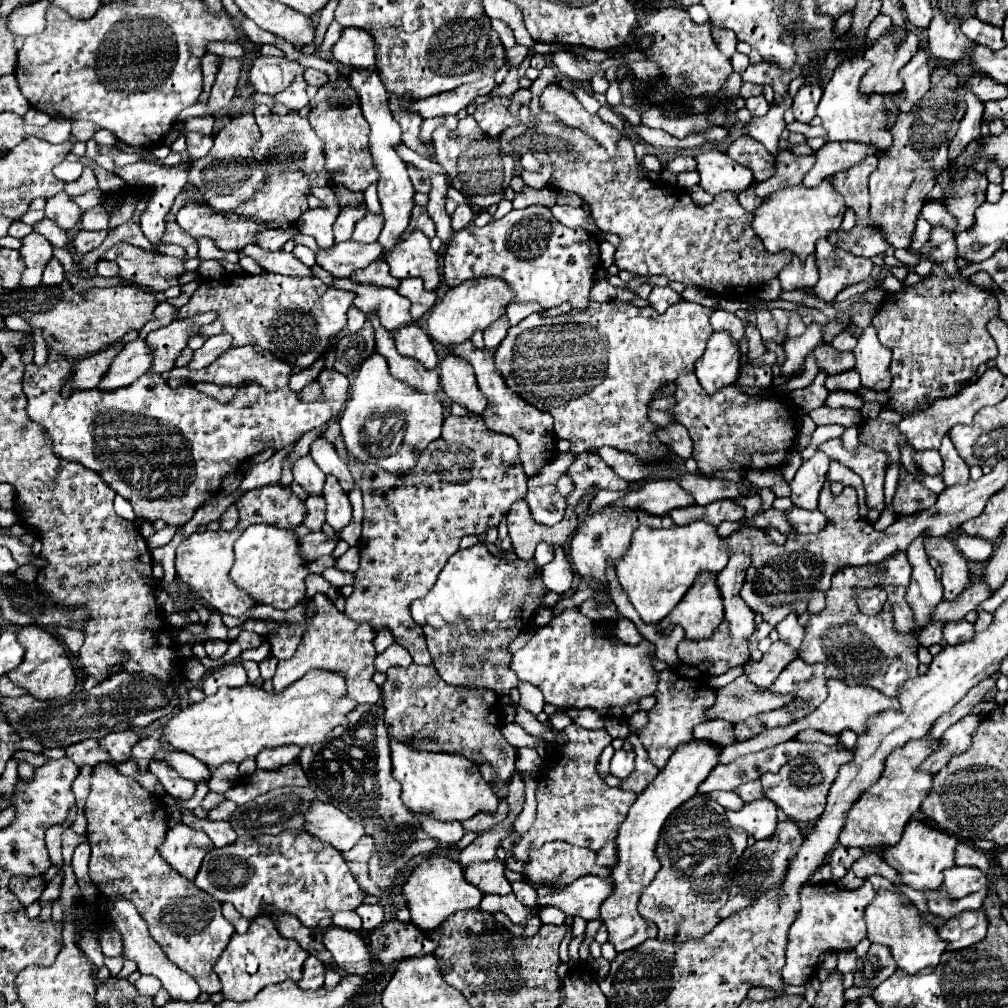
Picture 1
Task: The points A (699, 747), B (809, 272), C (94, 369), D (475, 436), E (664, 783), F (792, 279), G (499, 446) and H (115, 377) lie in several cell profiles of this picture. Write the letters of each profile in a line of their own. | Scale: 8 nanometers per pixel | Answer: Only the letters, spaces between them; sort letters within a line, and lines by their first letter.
A E
B F
C
D G
H

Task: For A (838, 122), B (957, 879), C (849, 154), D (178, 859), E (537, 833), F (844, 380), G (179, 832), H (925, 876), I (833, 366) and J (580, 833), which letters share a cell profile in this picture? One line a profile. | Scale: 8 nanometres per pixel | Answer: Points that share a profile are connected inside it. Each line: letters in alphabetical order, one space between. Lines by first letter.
A
B
C
D G
E J
F
H
I

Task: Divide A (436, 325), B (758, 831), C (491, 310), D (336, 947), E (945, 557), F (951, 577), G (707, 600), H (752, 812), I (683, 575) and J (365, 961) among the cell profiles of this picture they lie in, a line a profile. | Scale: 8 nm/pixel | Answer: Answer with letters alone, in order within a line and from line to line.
A C
B H
D J
E F
G
I

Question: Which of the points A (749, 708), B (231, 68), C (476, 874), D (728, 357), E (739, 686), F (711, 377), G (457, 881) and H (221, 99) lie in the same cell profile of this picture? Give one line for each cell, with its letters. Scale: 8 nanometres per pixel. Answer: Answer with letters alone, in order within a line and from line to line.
A E
B H
C
D F
G

